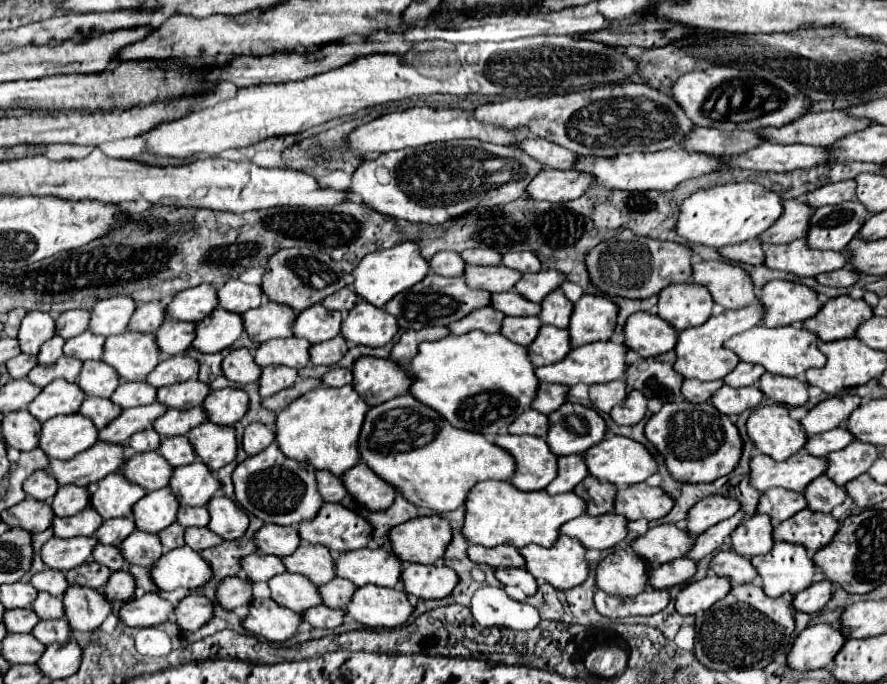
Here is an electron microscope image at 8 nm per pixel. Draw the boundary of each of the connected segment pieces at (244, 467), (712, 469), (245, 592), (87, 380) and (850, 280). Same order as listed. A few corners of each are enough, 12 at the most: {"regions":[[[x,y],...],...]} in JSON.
{"regions":[[[275,442],[233,470],[245,512],[279,526],[323,504],[311,466]],[[669,402],[645,438],[677,482],[713,482],[743,442],[709,402]],[[223,578],[217,604],[223,610],[251,602],[249,580]],[[83,362],[77,384],[87,396],[109,398],[119,386],[111,366]],[[833,270],[817,276],[823,286],[853,286],[857,272]]]}

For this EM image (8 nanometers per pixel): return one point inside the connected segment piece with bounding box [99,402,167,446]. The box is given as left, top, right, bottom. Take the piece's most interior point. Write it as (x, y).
(130, 421)

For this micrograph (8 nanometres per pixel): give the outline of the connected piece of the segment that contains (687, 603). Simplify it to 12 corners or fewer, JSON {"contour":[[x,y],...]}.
{"contour":[[707,576],[675,598],[681,616],[703,612],[725,598],[731,580]]}

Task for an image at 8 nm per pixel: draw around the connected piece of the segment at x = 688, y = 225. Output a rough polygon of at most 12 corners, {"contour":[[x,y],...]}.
{"contour":[[755,182],[697,190],[675,232],[721,248],[747,242],[783,212]]}

